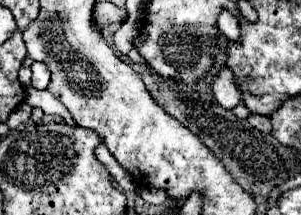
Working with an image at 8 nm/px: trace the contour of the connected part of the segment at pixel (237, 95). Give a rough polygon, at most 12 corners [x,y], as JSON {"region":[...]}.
{"region":[[232,70],[214,78],[216,102],[232,110],[242,102],[242,92]]}

